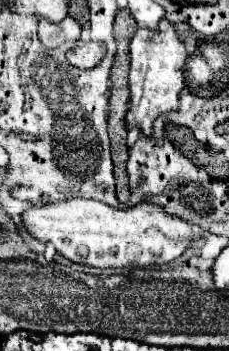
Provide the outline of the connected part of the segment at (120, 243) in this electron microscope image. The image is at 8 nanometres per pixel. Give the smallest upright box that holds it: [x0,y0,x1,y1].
[22,199,204,269]

